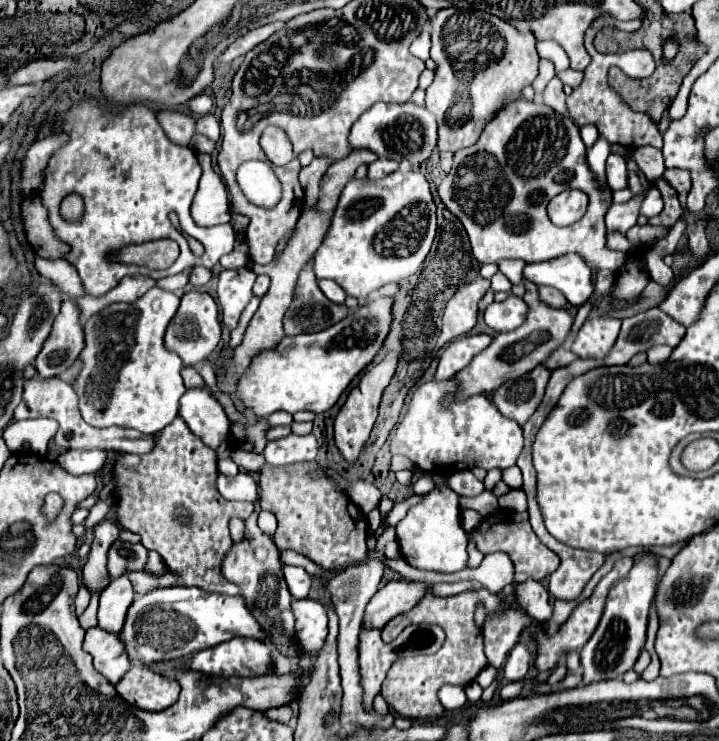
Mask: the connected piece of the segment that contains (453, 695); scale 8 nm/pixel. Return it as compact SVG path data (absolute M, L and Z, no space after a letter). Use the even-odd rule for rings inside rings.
M445 684L439 690L439 700L447 710L457 710L463 708L467 698L465 698L465 690L463 686L453 686L453 684Z

